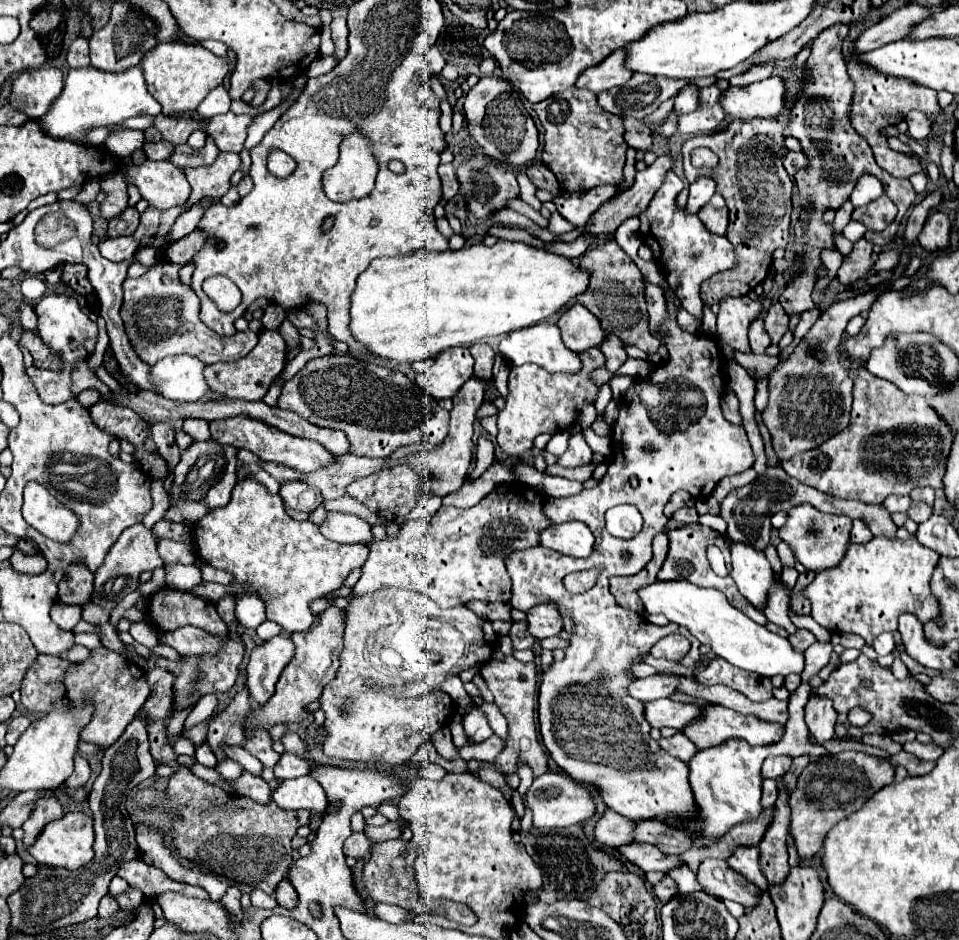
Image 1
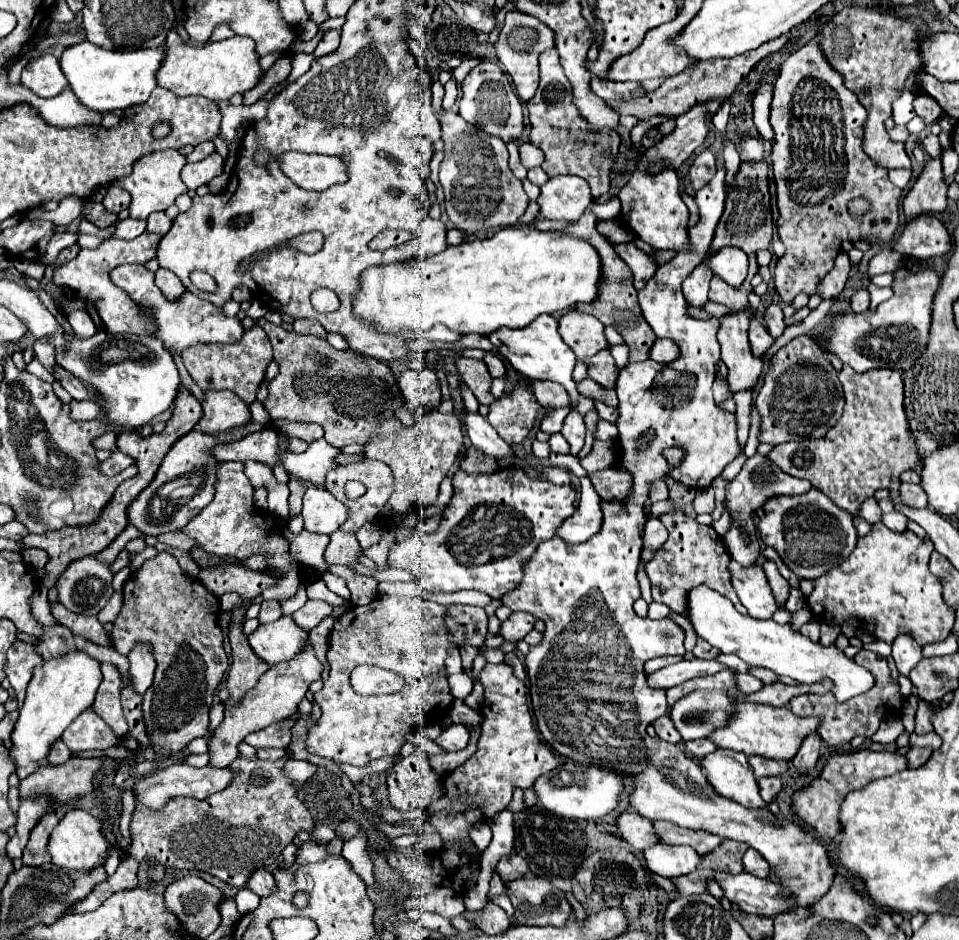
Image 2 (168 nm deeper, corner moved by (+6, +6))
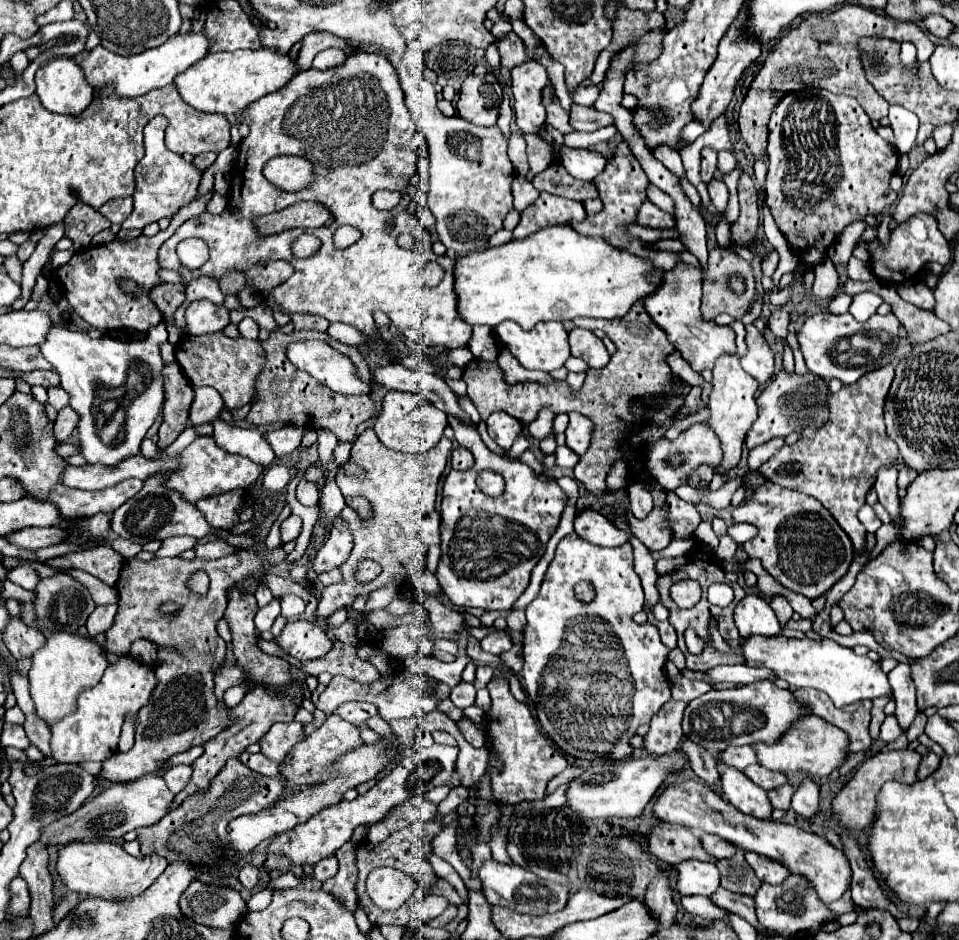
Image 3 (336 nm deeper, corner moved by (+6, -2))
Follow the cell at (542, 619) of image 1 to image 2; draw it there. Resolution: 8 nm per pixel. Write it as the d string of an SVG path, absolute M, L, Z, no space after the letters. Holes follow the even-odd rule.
M513 612L505 622L501 622L499 628L499 636L507 642L519 642L525 638L525 634L529 634L533 630L535 618L527 612Z

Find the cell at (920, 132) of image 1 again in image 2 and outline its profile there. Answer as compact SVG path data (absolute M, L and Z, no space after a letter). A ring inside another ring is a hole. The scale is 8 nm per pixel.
M919 90L915 100L913 100L913 108L915 112L925 120L925 124L933 124L941 114L943 114L943 108L939 106L939 102L935 98L931 98L927 92Z

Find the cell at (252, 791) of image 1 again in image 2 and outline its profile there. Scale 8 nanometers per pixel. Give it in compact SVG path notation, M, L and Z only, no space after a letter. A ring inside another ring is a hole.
M173 764L163 770L155 770L153 774L137 780L137 784L133 786L133 792L135 792L137 802L147 806L149 810L161 810L169 800L173 800L177 796L191 796L191 798L205 800L207 796L223 790L233 780L233 776L235 774L229 768L211 768L211 766L193 768L187 764Z

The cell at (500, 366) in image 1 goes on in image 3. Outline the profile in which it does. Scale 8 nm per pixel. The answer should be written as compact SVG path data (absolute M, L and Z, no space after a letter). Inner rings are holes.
M473 328L473 340L469 340L469 350L477 360L495 362L499 356L495 332L489 328Z

